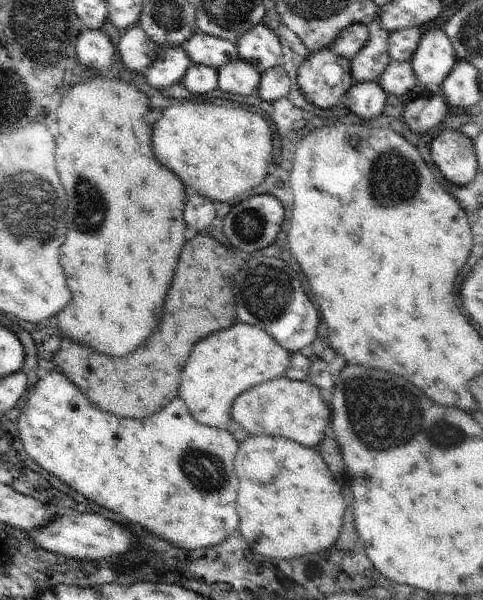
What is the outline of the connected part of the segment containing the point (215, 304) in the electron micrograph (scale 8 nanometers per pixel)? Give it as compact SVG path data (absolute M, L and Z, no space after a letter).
M201 234L195 236L183 246L173 284L167 294L163 322L141 348L125 358L109 358L95 354L95 350L87 346L72 343L69 348L60 348L55 354L55 368L105 412L137 419L157 414L179 394L181 373L193 346L201 338L239 321L233 296L234 276L239 267L234 258L234 250L221 244L217 238Z

